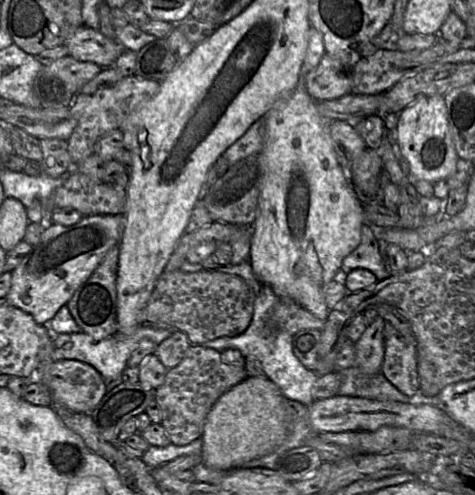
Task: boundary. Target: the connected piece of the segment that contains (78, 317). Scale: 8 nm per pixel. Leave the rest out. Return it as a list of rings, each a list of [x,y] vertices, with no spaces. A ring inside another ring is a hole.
[[[120,245],[112,246],[90,277],[75,291],[67,306],[82,332],[96,340],[117,333],[117,272]]]

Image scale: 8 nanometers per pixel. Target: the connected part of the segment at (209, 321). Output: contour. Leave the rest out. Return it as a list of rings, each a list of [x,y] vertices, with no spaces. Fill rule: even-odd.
[[[181,269],[163,271],[144,310],[144,324],[166,325],[185,333],[192,345],[203,345],[217,338],[235,337],[244,333],[253,317],[255,298],[252,288],[235,275],[206,269],[196,272],[185,272]]]

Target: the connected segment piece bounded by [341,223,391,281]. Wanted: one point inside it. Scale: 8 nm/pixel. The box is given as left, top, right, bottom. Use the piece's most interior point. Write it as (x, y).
(367, 255)

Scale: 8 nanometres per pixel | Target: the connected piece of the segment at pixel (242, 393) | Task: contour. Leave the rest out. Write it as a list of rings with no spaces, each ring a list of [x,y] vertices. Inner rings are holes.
[[[247,377],[224,393],[211,408],[202,433],[202,464],[230,471],[273,452],[286,438],[286,397],[267,377]]]

